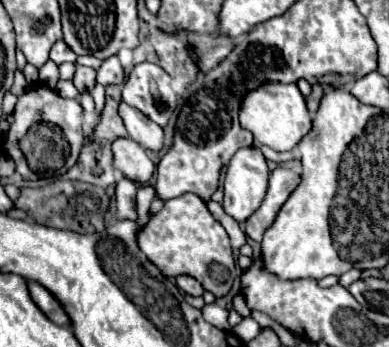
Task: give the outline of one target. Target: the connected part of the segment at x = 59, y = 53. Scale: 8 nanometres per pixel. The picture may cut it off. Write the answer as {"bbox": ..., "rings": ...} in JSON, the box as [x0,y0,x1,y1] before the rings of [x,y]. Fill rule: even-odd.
{"bbox":[50,41,76,65],"rings":[[[58,41],[52,49],[50,49],[50,59],[60,65],[66,61],[76,61],[76,53],[72,53],[72,49],[68,49],[68,45],[64,45],[64,41]]]}

